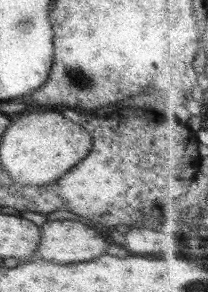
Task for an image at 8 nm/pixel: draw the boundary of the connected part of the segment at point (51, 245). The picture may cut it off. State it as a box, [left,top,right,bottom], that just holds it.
[34,220,107,264]

